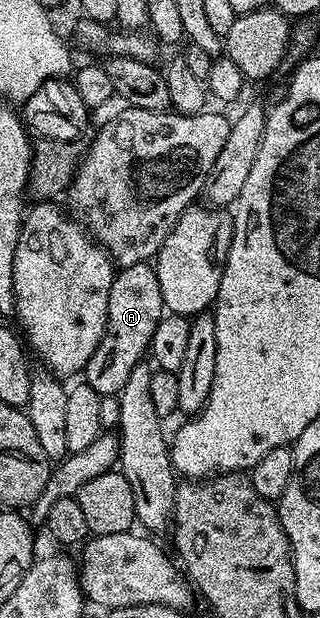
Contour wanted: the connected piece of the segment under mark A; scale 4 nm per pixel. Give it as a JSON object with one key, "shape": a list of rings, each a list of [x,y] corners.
{"shape":[[[152,264],[126,265],[114,276],[111,295],[107,299],[107,323],[95,355],[85,364],[84,384],[100,393],[102,398],[114,397],[120,393],[123,383],[135,371],[137,365],[146,360],[149,344],[155,335],[155,327],[166,312],[163,295],[159,291],[157,270]]]}

